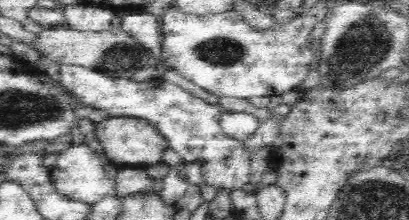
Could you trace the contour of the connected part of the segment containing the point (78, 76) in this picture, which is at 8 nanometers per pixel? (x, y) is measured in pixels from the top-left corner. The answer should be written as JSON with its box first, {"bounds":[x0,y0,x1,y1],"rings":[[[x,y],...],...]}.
{"bounds":[59,64,251,190],"rings":[[[59,64],[59,82],[83,102],[92,108],[108,112],[110,117],[134,117],[148,121],[165,138],[167,147],[178,152],[182,161],[200,164],[202,176],[205,182],[213,187],[227,190],[241,188],[249,182],[251,174],[250,153],[243,147],[243,142],[228,138],[221,129],[219,120],[222,111],[217,105],[212,105],[198,96],[192,96],[190,92],[178,84],[172,84],[160,78],[150,81],[136,82],[124,77],[110,77],[105,73],[96,72],[82,66]]]}

